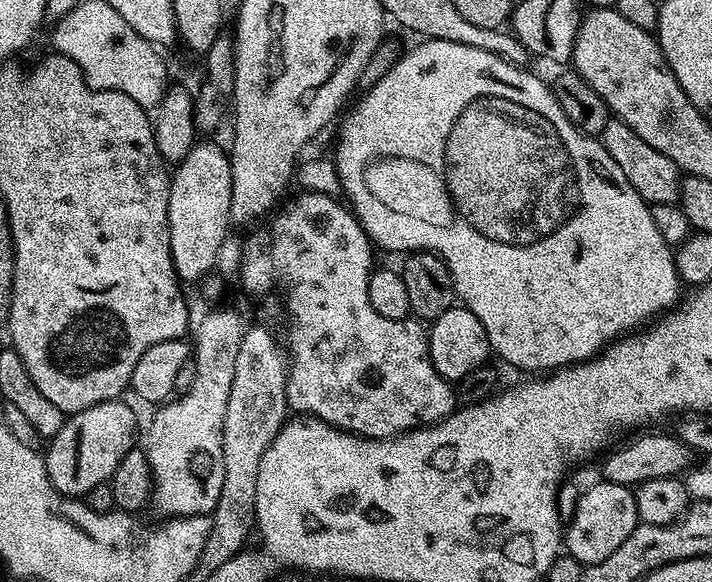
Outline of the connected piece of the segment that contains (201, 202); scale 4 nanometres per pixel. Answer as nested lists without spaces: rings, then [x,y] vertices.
[[[193,144],[190,154],[175,165],[170,176],[168,233],[176,276],[185,285],[203,281],[213,271],[230,229],[232,162],[227,151],[216,144]]]

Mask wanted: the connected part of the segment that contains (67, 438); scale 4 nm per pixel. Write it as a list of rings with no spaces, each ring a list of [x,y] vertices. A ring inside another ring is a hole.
[[[120,398],[107,400],[98,406],[71,413],[62,430],[47,441],[43,453],[47,476],[62,496],[84,498],[94,486],[109,483],[114,470],[118,470],[118,462],[122,462],[137,443],[136,412],[124,402]]]

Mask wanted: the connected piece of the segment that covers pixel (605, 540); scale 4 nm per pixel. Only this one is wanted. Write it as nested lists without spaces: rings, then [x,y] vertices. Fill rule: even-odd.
[[[603,478],[597,480],[597,484],[590,485],[581,496],[579,486],[571,484],[571,482],[561,484],[560,493],[556,495],[558,514],[561,521],[566,522],[566,527],[562,532],[563,547],[566,549],[567,555],[585,566],[594,562],[602,562],[609,554],[614,554],[614,550],[618,550],[618,546],[622,546],[622,542],[626,542],[626,538],[630,538],[630,533],[635,530],[636,525],[641,523],[636,505],[636,493],[629,485],[615,484]]]

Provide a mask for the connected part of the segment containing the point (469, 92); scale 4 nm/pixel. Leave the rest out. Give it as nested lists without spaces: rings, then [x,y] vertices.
[[[425,39],[420,42],[417,48],[412,48],[409,52],[405,51],[390,72],[377,85],[360,96],[362,97],[361,100],[353,108],[352,114],[345,118],[344,126],[340,130],[340,141],[336,144],[334,163],[343,195],[348,195],[349,201],[347,200],[347,203],[351,205],[350,211],[356,217],[356,221],[362,225],[364,233],[368,235],[373,245],[377,249],[385,248],[388,252],[404,252],[403,254],[435,252],[436,255],[441,256],[448,263],[448,269],[452,275],[452,286],[456,290],[459,303],[471,310],[478,318],[478,322],[482,322],[482,326],[486,330],[489,349],[495,355],[497,352],[506,363],[513,364],[516,368],[525,368],[528,374],[540,374],[545,370],[567,368],[569,364],[581,364],[584,360],[591,360],[593,356],[599,356],[613,341],[643,329],[649,322],[676,307],[682,296],[682,291],[680,292],[682,281],[676,269],[673,245],[663,240],[658,226],[654,224],[654,220],[651,218],[649,204],[640,197],[638,190],[634,190],[634,186],[630,186],[630,182],[626,182],[626,174],[622,174],[618,162],[614,162],[614,158],[610,158],[610,154],[604,149],[603,143],[597,137],[588,136],[585,132],[580,132],[573,126],[570,118],[566,118],[562,106],[558,106],[558,98],[554,98],[552,89],[547,83],[543,84],[534,73],[524,71],[528,70],[506,62],[501,56],[495,56],[486,50],[478,50],[474,46],[462,46],[458,42],[446,42],[445,40]]]

